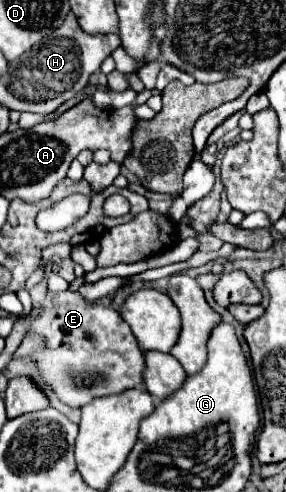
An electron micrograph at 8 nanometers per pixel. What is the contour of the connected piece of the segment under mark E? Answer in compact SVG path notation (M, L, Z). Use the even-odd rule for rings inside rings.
M48 290L44 306L28 324L26 334L42 336L46 342L38 354L28 356L28 360L38 364L38 374L32 380L40 390L52 390L70 408L82 408L92 398L144 388L144 352L112 306L90 304L78 292L52 294ZM72 370L76 370L76 382L72 382Z

